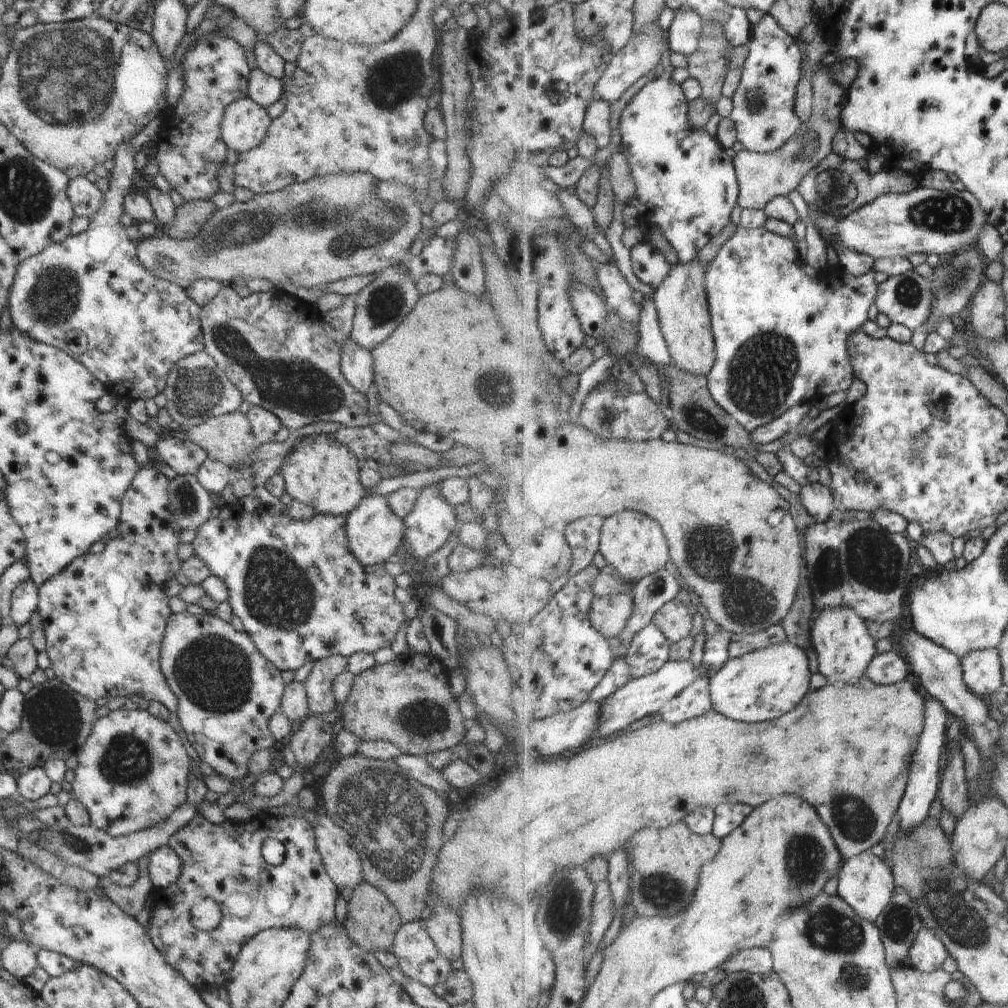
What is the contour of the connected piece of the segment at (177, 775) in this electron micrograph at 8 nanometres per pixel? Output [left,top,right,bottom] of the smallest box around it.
[71,707,190,837]

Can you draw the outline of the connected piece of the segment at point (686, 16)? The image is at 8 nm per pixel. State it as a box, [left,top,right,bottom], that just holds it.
[669,7,703,57]

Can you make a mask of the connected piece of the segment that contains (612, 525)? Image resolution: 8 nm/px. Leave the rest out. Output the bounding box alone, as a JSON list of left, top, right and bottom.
[600,511,673,584]

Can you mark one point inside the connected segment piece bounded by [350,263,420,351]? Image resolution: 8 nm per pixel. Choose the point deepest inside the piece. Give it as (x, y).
(381, 307)

